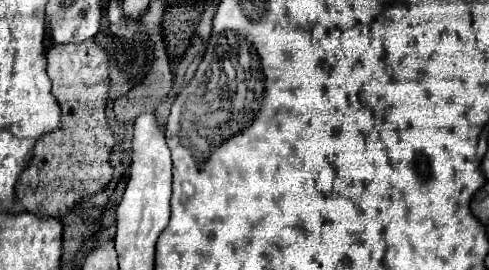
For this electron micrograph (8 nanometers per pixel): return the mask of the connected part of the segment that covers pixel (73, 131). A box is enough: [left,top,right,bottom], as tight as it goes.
[16,38,116,218]

